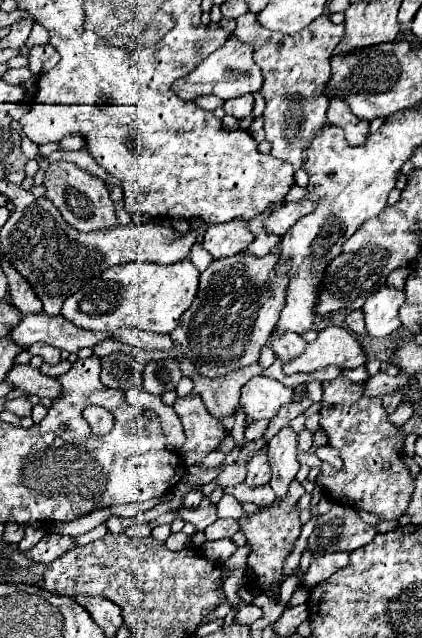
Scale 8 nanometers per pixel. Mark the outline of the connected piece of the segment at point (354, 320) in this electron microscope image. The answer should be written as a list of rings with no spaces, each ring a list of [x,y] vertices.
[[[352,310],[352,312],[346,316],[346,324],[348,324],[348,328],[350,328],[356,336],[366,336],[364,314],[362,314],[362,310]]]

